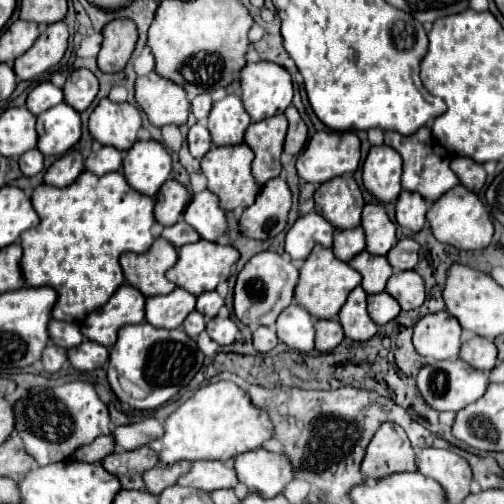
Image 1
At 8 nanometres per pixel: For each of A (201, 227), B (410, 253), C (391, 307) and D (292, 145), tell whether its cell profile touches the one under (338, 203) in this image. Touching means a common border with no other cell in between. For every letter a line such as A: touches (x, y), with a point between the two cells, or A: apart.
A: apart
B: apart
C: apart
D: apart

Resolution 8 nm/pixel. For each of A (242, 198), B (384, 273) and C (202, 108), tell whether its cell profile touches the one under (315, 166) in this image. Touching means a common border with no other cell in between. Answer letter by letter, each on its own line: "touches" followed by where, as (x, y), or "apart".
A: apart
B: apart
C: apart

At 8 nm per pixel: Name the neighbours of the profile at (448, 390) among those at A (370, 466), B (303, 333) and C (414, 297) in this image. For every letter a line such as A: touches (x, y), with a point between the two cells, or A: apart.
A: apart
B: apart
C: apart

